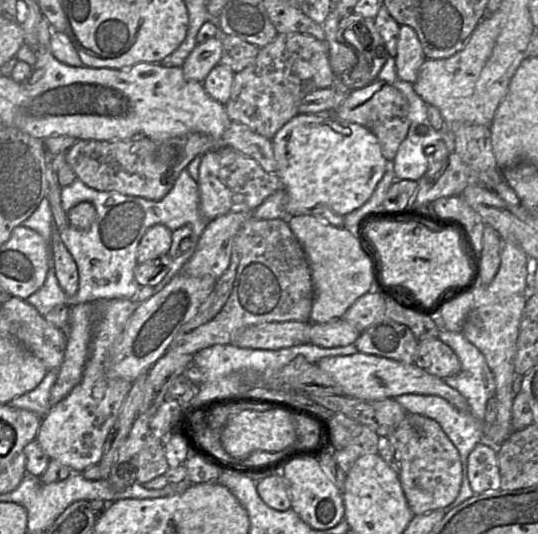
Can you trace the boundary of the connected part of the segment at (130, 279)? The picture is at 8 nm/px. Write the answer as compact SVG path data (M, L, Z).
M186 168L180 172L168 194L158 201L125 195L117 191L95 190L78 178L70 185L62 187L61 204L66 212L84 201L92 203L96 209L97 216L93 224L85 230L68 225L60 232L63 243L78 267L78 292L75 296L69 297L62 290L55 274L53 259L51 259L51 267L44 284L26 299L42 316L45 316L58 304L71 307L97 299L133 299L141 287L134 277L134 270L138 264L138 244L147 229L155 224L163 224L171 231L185 225L191 226L192 235L190 237L193 243L197 244L199 239L199 219L202 216L199 188Z

